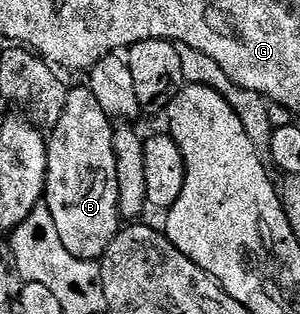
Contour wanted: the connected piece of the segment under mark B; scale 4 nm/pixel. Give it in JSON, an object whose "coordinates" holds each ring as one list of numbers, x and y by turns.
{"coordinates":[[88,85,75,88,66,99,64,96,61,108,63,117,59,117,59,121,47,135,47,173,43,206,51,209,55,229,59,229,59,241,63,241,67,253,80,259,97,261,105,254,107,245,111,245,119,230,117,170,113,153,115,127,109,115,103,113,99,101,95,101,95,93,91,93]]}

